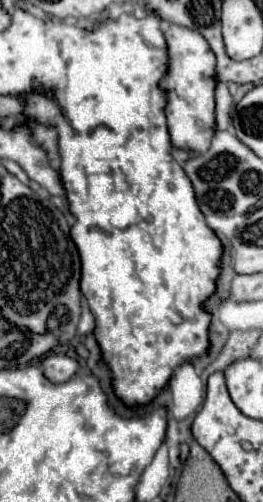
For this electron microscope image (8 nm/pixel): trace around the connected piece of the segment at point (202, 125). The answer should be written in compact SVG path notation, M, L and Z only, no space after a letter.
M168 24L164 32L168 42L168 72L160 86L168 92L168 130L172 144L182 150L204 154L216 132L214 122L214 88L216 88L216 56L204 36L176 24Z

